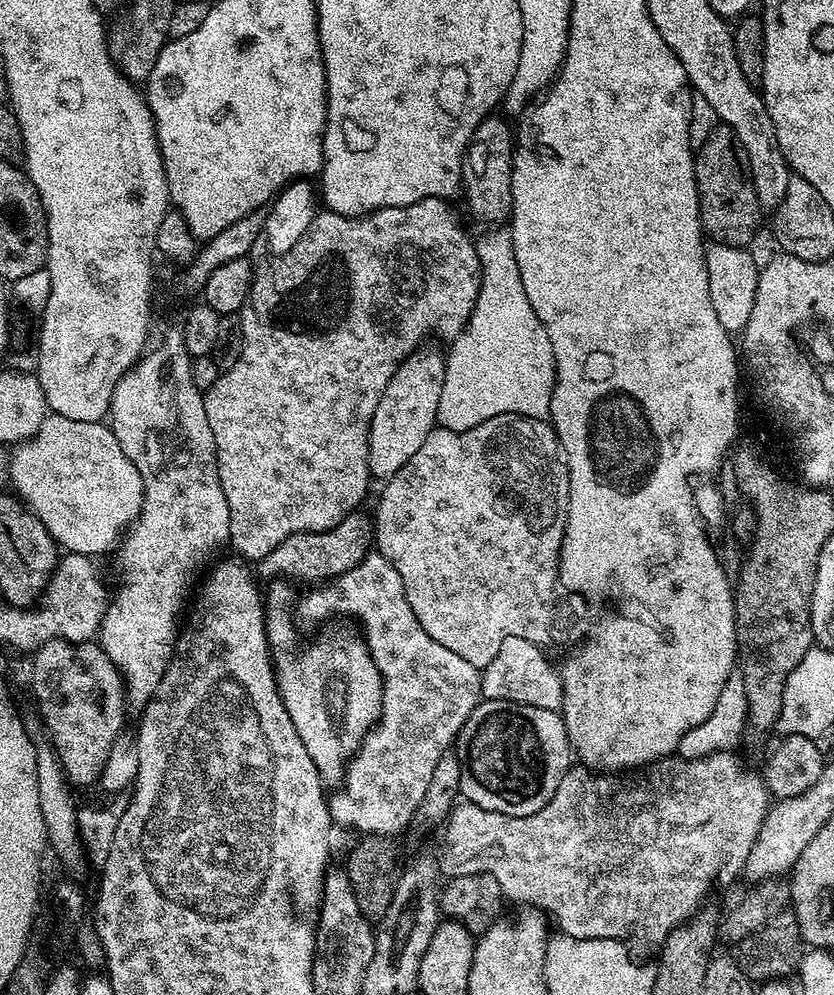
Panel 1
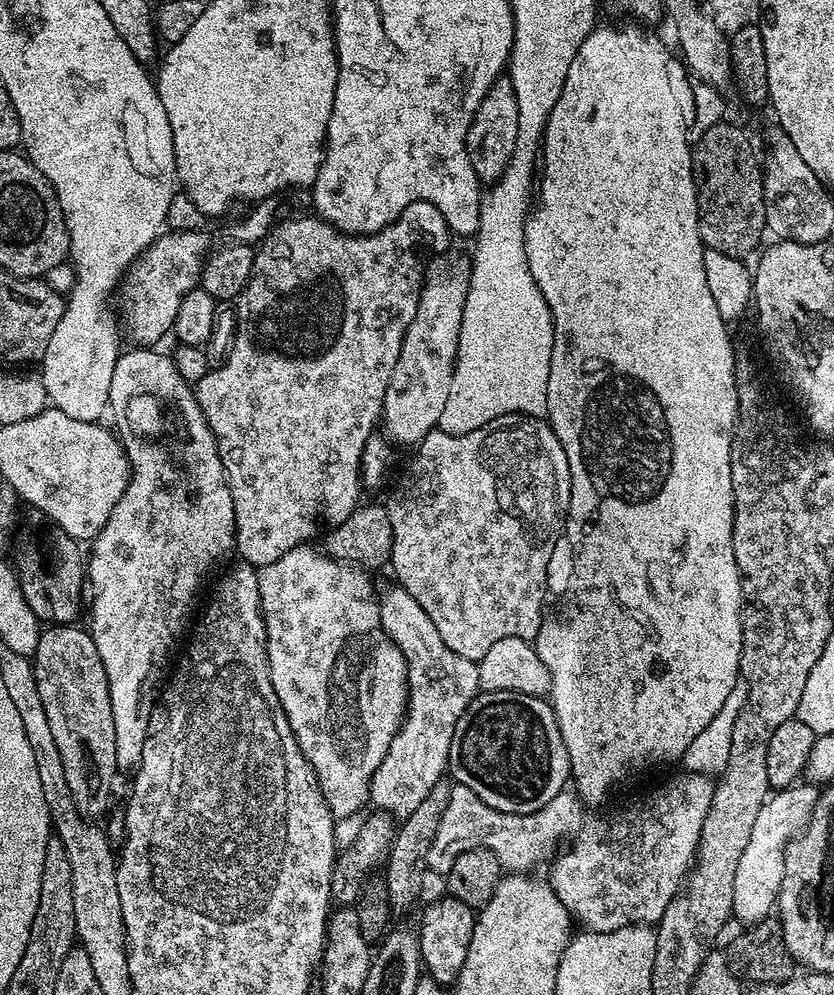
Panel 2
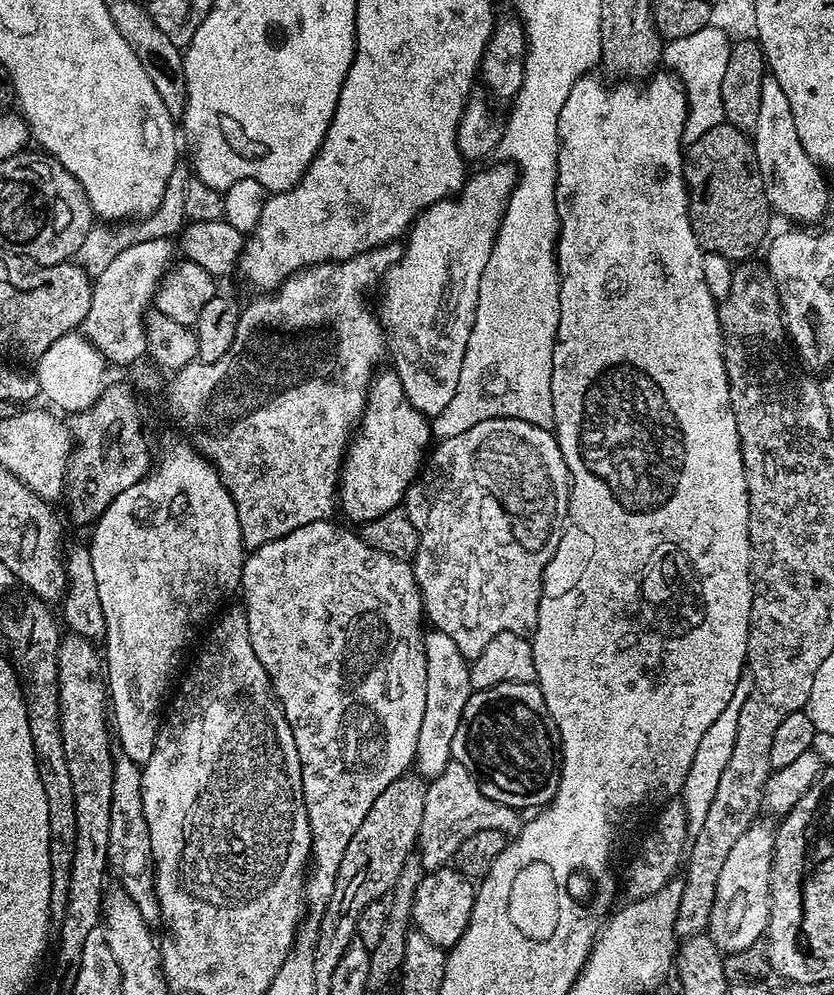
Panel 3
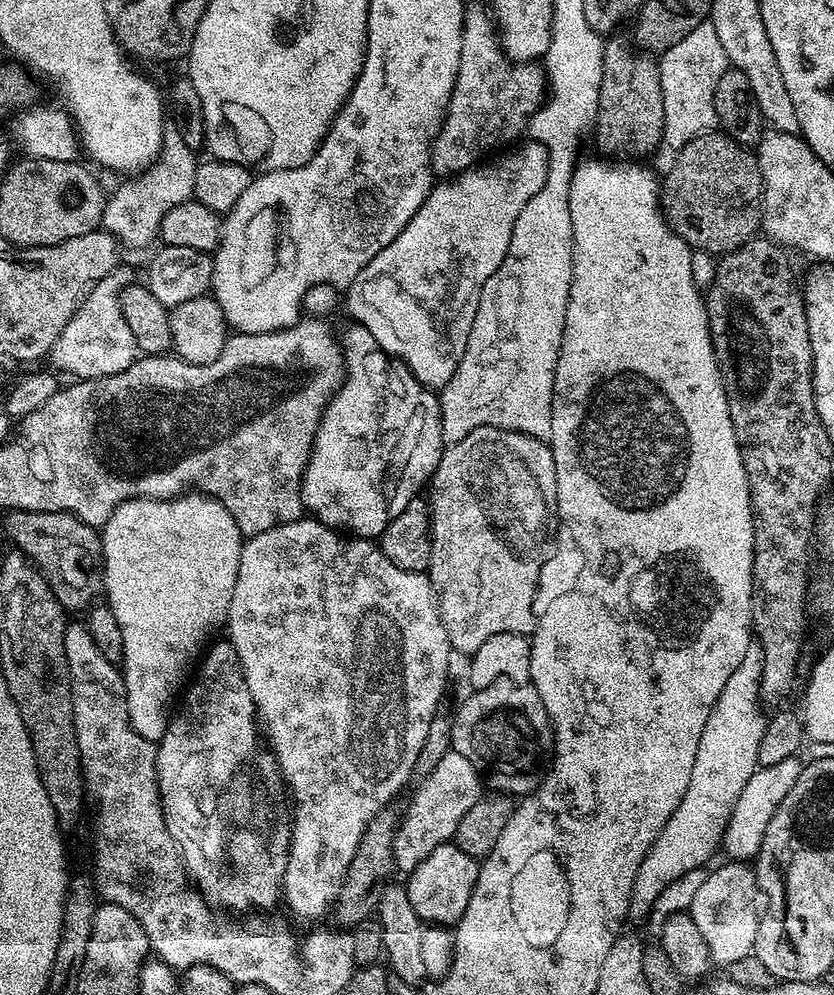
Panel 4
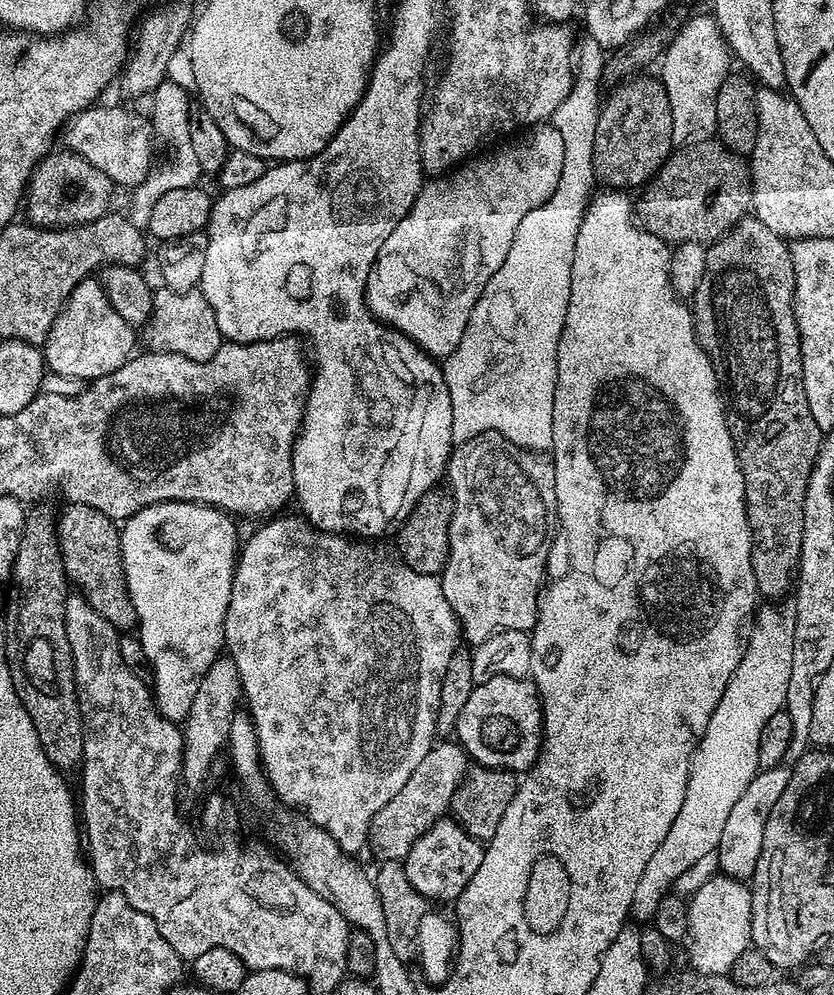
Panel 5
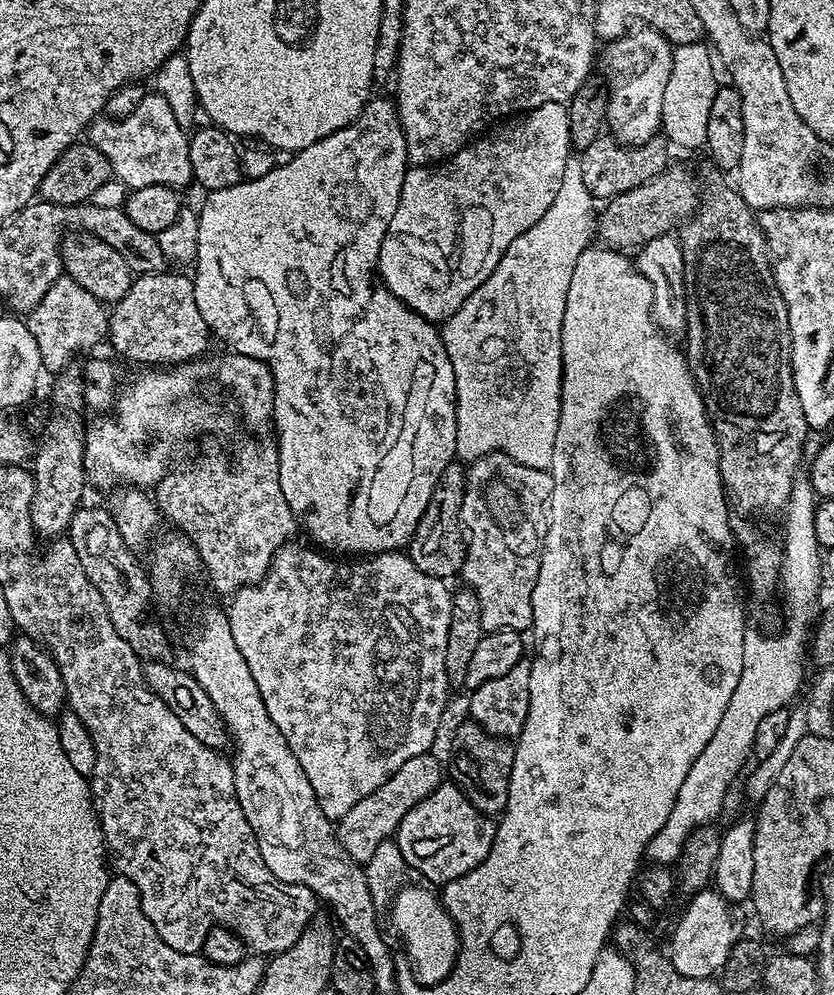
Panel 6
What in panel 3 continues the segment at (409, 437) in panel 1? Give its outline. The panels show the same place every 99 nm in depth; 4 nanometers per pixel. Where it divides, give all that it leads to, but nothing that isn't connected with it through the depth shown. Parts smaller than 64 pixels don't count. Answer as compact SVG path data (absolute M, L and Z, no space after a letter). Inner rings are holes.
M511 162L496 163L500 164L485 172L476 172L473 176L471 173L455 196L434 202L416 217L406 236L408 245L403 245L399 262L385 274L379 289L378 319L384 328L386 352L390 360L392 356L391 367L402 382L402 390L406 390L410 406L429 418L442 414L442 410L450 406L454 390L458 390L458 374L462 374L462 358L466 358L466 342L470 342L470 330L478 310L478 286L496 245L496 235L508 199L516 189L516 165Z

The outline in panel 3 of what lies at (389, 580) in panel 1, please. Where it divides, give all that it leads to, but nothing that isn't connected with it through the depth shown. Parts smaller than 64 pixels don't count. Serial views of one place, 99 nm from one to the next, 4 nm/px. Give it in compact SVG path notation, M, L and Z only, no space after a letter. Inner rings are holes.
M432 630L424 637L426 654L426 714L422 718L422 730L418 730L418 746L414 768L421 777L431 778L442 774L452 760L451 743L462 719L463 708L473 694L470 682L469 661L454 646L446 634Z

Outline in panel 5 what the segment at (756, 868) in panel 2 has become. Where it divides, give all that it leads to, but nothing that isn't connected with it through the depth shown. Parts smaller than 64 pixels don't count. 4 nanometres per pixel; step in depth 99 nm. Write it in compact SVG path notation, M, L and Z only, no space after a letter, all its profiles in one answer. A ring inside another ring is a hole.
M717 874L711 876L706 886L692 893L687 901L688 906L688 960L691 971L701 972L703 976L723 976L731 973L734 962L738 962L738 954L749 948L751 938L751 894L749 885L733 876Z

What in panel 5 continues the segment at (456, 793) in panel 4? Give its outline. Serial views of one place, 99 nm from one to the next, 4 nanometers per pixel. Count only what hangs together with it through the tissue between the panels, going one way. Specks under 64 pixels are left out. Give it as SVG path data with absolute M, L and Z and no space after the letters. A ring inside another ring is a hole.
M436 742L432 749L418 762L414 774L406 778L406 784L378 814L374 814L372 823L368 825L366 835L367 847L372 847L372 852L377 856L377 861L385 860L403 861L407 856L410 846L422 835L435 820L441 819L451 809L452 799L456 787L464 779L465 772L470 767L469 757L463 748L456 742Z

